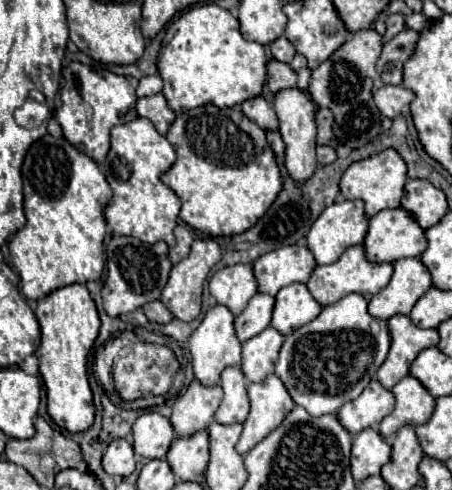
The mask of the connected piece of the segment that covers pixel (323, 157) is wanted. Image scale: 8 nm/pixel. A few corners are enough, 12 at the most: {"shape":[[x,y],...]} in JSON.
{"shape":[[317,147],[319,165],[329,165],[337,159],[335,149]]}

